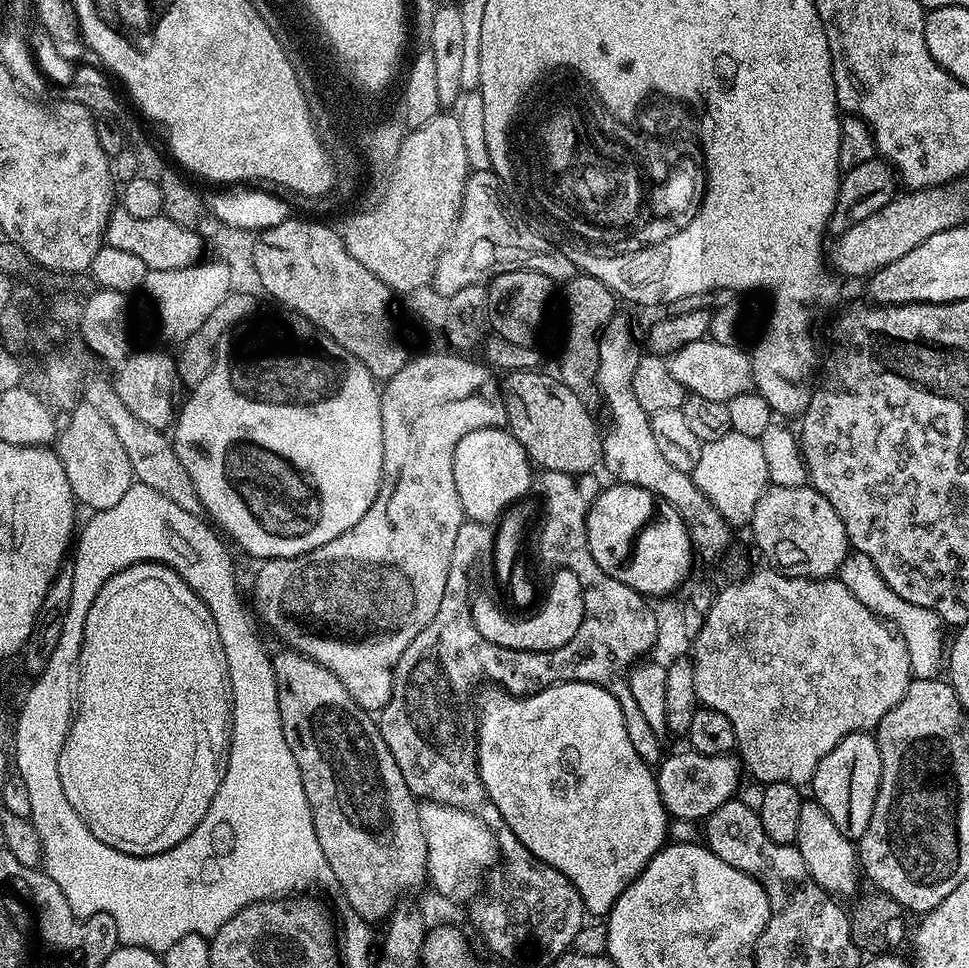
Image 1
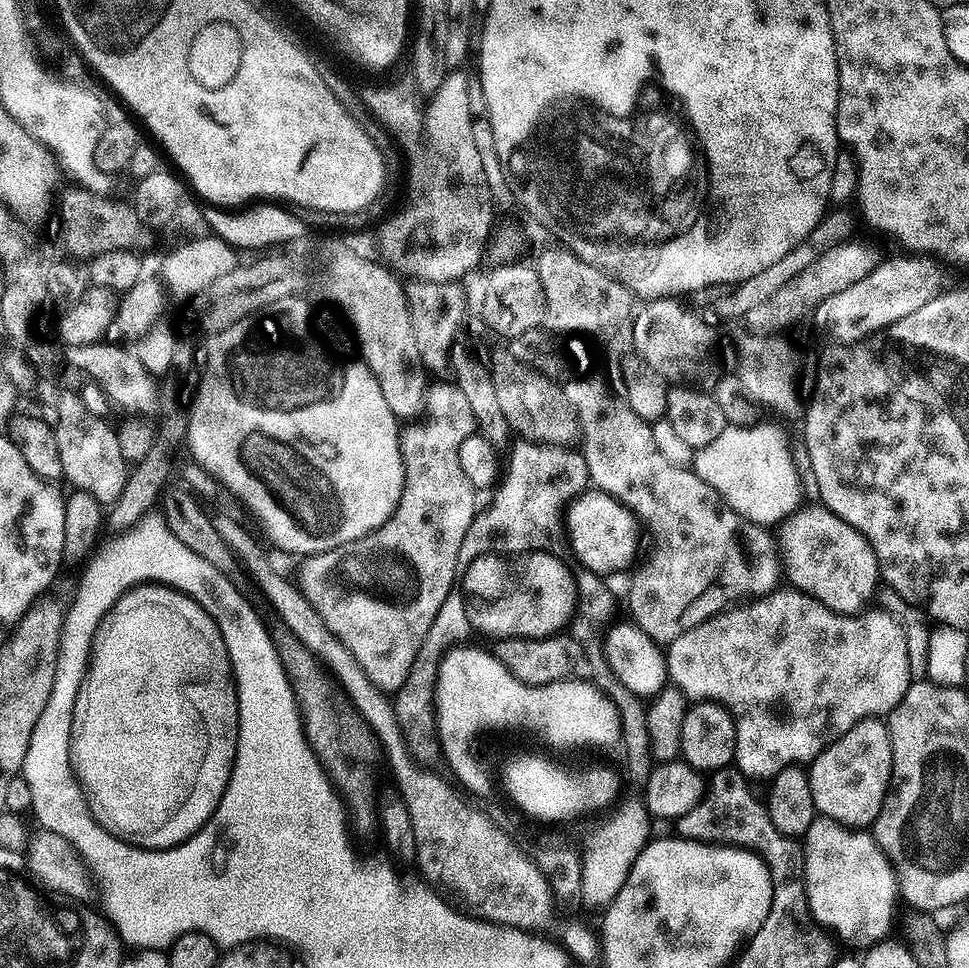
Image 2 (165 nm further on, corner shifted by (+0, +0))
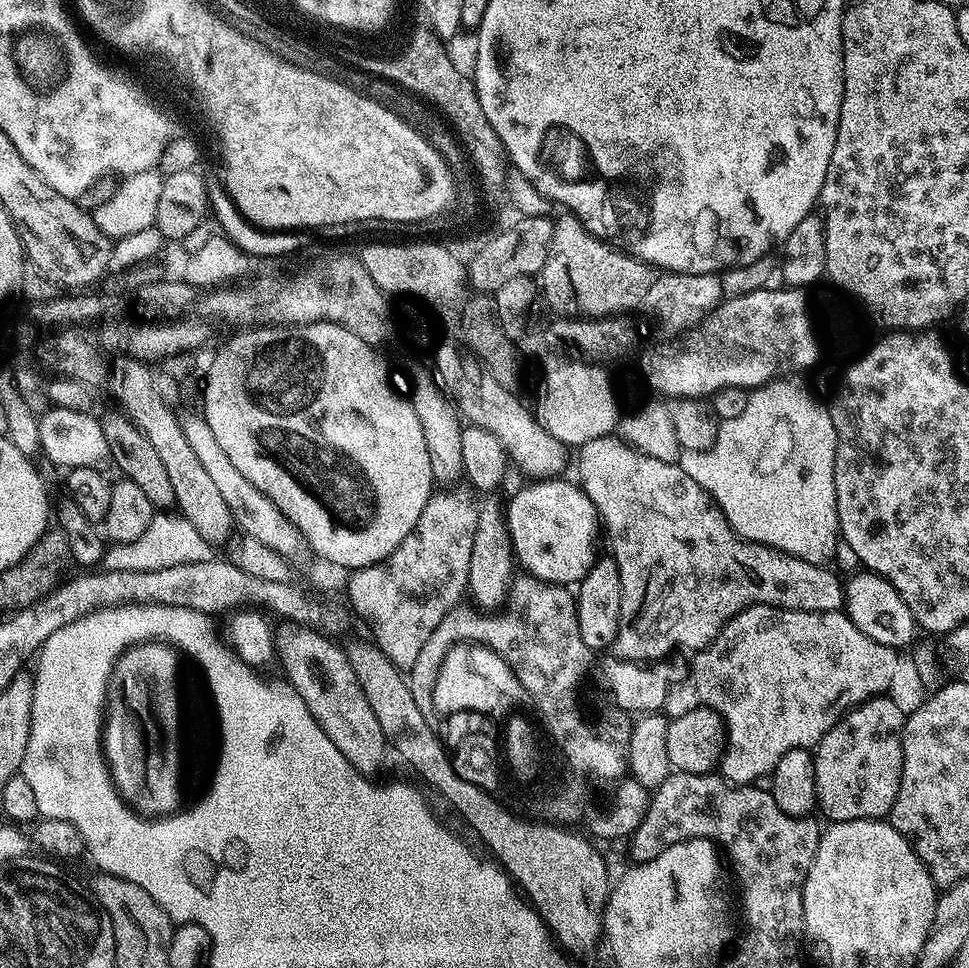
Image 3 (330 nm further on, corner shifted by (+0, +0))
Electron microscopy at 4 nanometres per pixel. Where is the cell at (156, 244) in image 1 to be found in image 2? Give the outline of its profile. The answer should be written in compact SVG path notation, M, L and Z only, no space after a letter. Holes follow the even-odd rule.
M72 186L60 200L60 244L73 256L73 261L87 262L110 250L136 250L150 236L149 229L141 225L138 214L131 206L127 203L115 204L104 198L79 186Z

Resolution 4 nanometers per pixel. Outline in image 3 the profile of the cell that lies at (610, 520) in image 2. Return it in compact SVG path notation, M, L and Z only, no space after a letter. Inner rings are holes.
M553 478L529 483L529 488L524 488L509 504L506 504L508 529L512 539L512 551L525 573L544 580L547 584L562 584L565 586L579 585L580 579L586 575L597 562L596 531L601 531L600 517L596 514L594 502L579 483L572 484L568 478Z

